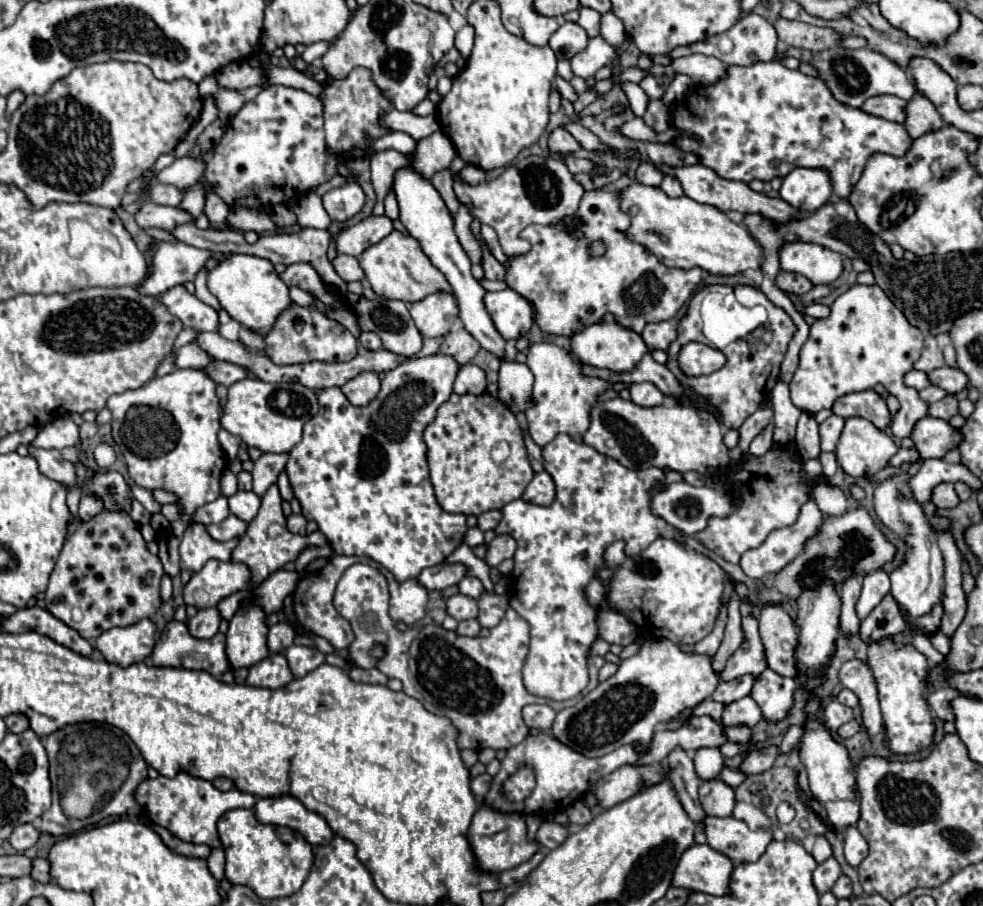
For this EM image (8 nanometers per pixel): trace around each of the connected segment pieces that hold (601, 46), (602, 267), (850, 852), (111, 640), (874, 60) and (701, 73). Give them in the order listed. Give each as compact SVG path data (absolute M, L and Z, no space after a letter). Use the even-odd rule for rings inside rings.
M595 37L589 41L589 47L581 53L577 53L569 63L575 75L579 77L591 77L601 67L613 67L617 61L617 49L609 45L603 37Z
M595 189L585 191L583 199L579 203L579 211L571 215L571 219L563 219L563 229L557 229L555 225L531 225L527 227L521 237L525 237L531 243L531 251L527 255L515 255L507 257L507 273L505 283L507 287L515 289L519 295L529 299L535 309L535 323L543 333L549 335L563 335L571 337L575 331L583 331L583 327L589 327L591 323L599 323L605 313L611 313L613 319L627 329L635 327L635 321L639 319L639 335L643 333L643 327L647 323L661 323L669 321L677 315L677 311L689 301L689 297L695 293L697 285L703 279L703 269L671 269L657 261L647 247L631 241L627 237L627 215L619 207L619 195L617 191L607 189ZM575 219L581 221L581 225L575 225ZM601 241L605 243L605 253L599 257L591 255L591 243Z
M847 827L847 837L845 837L845 859L851 867L859 867L859 863L867 857L869 847L863 835L857 831L857 827Z
M143 619L131 627L109 629L95 639L97 653L101 653L105 661L117 663L121 667L147 661L151 657L153 647L155 623L149 619Z
M789 47L787 55L797 57L801 63L809 61L817 67L819 71L819 79L827 85L827 89L833 93L833 97L847 105L847 107L861 107L869 97L877 97L877 95L897 95L901 99L911 99L915 95L915 85L907 79L905 71L893 63L891 59L887 59L885 55L871 51L867 47L863 49L843 49L843 47L831 47L825 49L821 53L807 53L803 49L795 49Z
M697 53L697 55L673 59L669 65L663 67L663 73L659 73L659 65L651 65L645 71L651 73L653 77L661 77L661 75L673 77L675 73L685 73L685 75L689 75L693 79L695 85L711 85L719 77L723 77L725 63L715 59L715 57L707 57L707 55Z

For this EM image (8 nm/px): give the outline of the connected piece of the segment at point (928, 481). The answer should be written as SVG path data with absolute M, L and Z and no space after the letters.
M925 459L917 475L909 479L909 487L915 493L915 499L925 503L931 497L931 491L935 487L935 471L967 471L967 467L945 463L943 459Z

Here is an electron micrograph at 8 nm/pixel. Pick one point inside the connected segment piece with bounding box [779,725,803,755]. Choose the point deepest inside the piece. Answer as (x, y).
(791, 740)

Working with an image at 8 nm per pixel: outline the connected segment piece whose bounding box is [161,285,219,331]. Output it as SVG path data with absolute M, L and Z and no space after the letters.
M183 285L169 289L161 297L163 305L171 311L171 315L183 321L183 327L199 329L199 331L219 331L217 311L205 303L201 303L195 295L187 293Z

